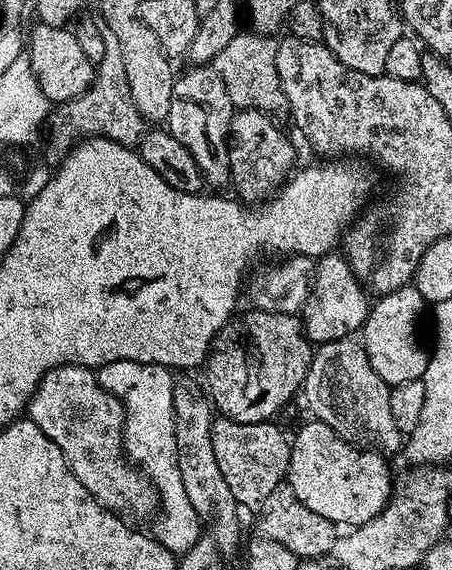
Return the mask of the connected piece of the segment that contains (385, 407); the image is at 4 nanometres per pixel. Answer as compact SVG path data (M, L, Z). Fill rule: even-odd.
M347 337L317 344L301 394L317 422L328 425L345 443L355 444L363 449L379 453L401 452L404 436L392 421L390 386L380 381L368 353L357 338Z

